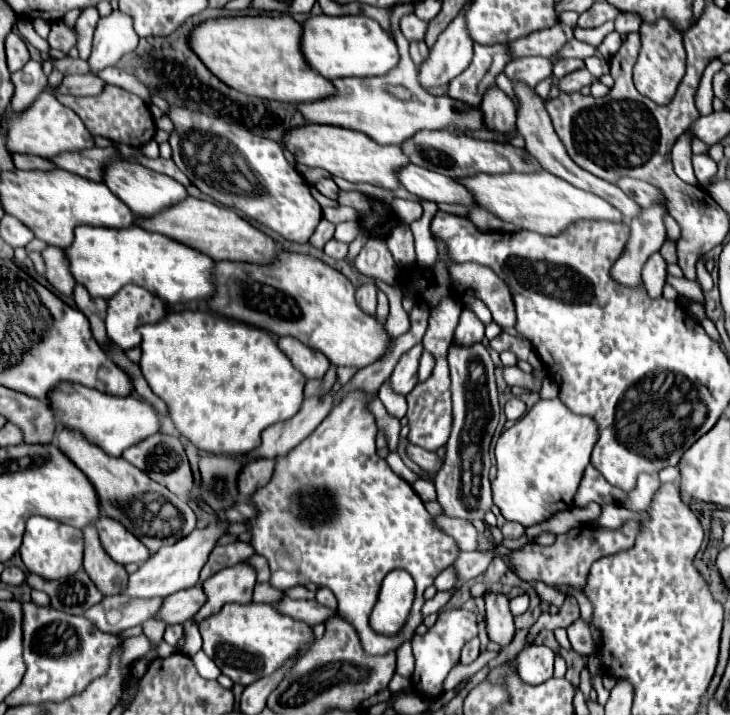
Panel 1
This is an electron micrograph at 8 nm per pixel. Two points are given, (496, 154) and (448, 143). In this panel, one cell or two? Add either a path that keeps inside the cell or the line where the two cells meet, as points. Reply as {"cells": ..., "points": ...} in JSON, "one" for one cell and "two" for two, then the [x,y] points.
{"cells":"one","points":[[492,154]]}

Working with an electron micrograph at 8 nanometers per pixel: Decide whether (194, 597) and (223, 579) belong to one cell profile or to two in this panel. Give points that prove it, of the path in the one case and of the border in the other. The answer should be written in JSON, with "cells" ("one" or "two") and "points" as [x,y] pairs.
{"cells":"two","points":[[194,617],[196,615],[196,612],[198,612],[198,610],[200,610],[200,608],[205,604],[204,589],[200,586]]}

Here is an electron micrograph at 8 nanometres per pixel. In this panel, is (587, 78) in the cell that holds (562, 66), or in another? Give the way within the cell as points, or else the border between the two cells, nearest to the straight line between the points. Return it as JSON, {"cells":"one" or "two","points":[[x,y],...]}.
{"cells":"two","points":[[558,82],[562,78],[564,78],[564,76],[567,76],[568,74],[571,74],[576,70],[581,70],[585,67]]}

